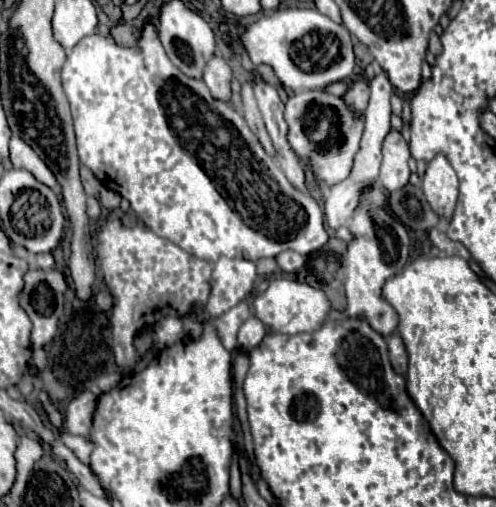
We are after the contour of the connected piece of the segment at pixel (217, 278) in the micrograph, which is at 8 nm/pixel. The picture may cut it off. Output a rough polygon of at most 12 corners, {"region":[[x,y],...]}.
{"region":[[220,258],[212,272],[210,318],[244,300],[256,264]]}

